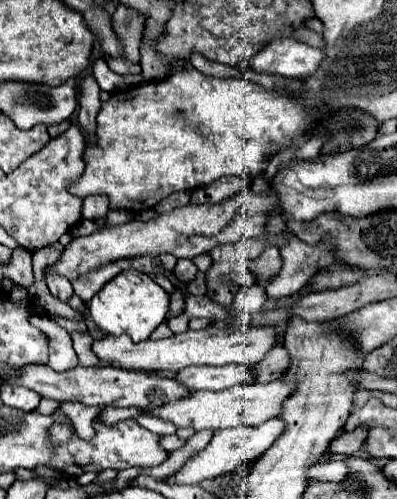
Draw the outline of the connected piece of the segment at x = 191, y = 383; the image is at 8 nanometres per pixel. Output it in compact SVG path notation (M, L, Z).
M223 365L223 367L187 367L177 375L179 383L191 391L219 391L233 385L255 383L255 373L247 365Z

